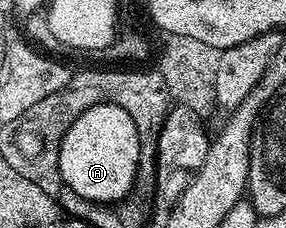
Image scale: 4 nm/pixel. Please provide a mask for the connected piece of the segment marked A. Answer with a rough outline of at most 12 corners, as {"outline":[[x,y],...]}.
{"outline":[[93,105],[62,138],[62,185],[97,203],[128,196],[139,135]]}

